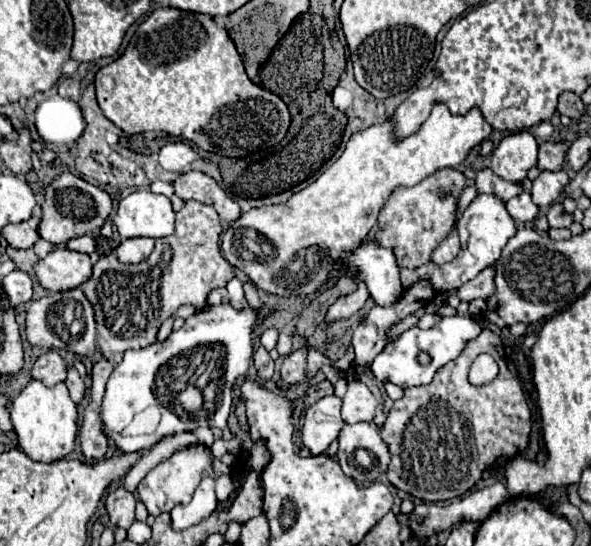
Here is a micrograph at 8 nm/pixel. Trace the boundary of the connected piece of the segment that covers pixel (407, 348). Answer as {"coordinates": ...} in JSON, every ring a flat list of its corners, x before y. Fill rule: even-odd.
{"coordinates":[[467,314,445,316,437,326,431,326,427,330,411,326,395,342,387,344,381,354,375,356,375,360,371,362,371,374,381,382,389,380,401,388,429,384,433,380,433,374,443,364,455,360,463,352,465,344,473,340,479,332,481,332,479,322]]}

